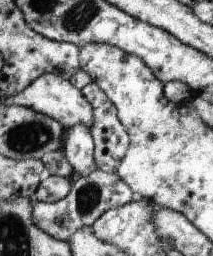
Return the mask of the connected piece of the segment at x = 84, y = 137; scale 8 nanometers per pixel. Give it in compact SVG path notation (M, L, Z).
M83 125L68 128L61 146L67 162L79 176L87 176L96 164L93 160L93 143L90 130Z

